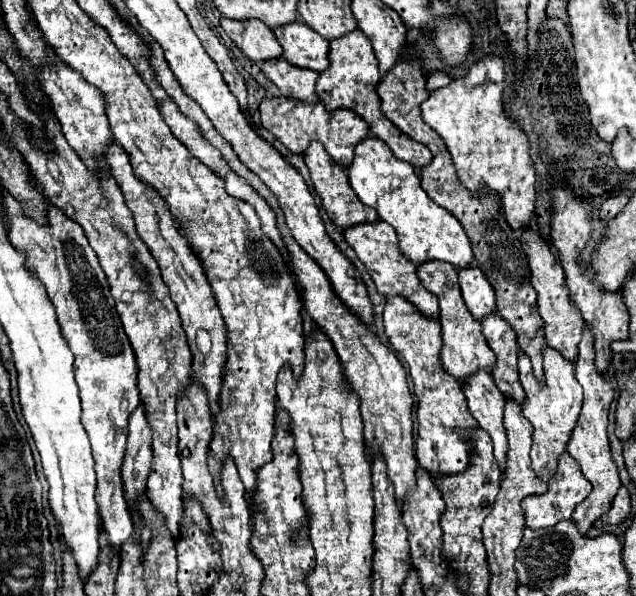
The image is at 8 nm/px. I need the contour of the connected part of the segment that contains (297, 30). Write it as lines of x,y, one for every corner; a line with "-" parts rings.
294,20
290,26
280,26
272,32
278,38
284,50
284,58
290,64
316,72
322,72
328,66
328,40
310,30
304,22

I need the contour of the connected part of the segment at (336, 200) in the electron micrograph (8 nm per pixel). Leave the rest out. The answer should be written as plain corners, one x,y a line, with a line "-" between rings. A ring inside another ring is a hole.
312,142
308,146
308,150
304,152
304,162
306,166
310,168
310,178
312,178
312,184
314,184
314,190
316,194
322,198
322,206
326,210
326,214
330,216
330,220
338,226
338,228
350,228
354,224
360,224
360,222
376,222
378,220
378,214
374,208
368,208
366,204
362,204
358,200
358,196
354,194
354,190
350,188
348,184
348,176
344,172
342,166
338,166
330,154
320,146
320,142

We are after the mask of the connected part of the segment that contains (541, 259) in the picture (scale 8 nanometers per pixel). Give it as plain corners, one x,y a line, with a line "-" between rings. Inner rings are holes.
526,226
526,230
520,230
522,234
522,246
526,250
526,258
528,258
528,266
530,266
530,282
534,286
534,290
538,292
538,312
544,320
544,330
546,330
546,340
548,340
548,346
556,348
562,356
566,356
568,360
576,360
578,356
578,342
582,338
582,328
584,328
584,322
582,322
582,316
578,314
578,310
574,310
574,302
570,298
570,290
566,286
566,280
564,280
564,270
560,266
558,256
554,254
550,242
546,242
538,230
534,230
532,226

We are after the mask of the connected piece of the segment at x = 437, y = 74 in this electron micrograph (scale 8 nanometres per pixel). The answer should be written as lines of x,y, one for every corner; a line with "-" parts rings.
433,71
427,79
426,89
428,92
446,86
451,81
451,77
448,72

